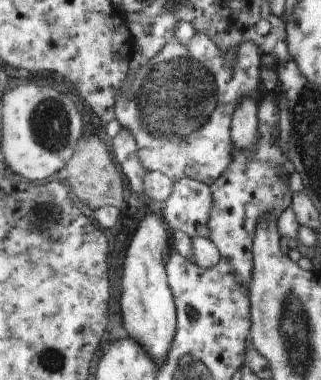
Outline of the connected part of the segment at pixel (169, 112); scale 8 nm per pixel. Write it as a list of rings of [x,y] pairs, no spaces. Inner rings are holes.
[[[197,32],[196,35],[194,35],[192,39],[189,39],[184,45],[177,41],[175,35],[170,41],[167,41],[167,44],[164,45],[161,52],[157,53],[156,57],[150,59],[150,63],[148,63],[148,65],[144,65],[136,71],[132,85],[128,87],[128,91],[126,91],[126,93],[123,93],[118,98],[118,101],[115,101],[114,105],[115,118],[118,119],[123,128],[130,130],[130,133],[132,133],[134,139],[136,140],[138,157],[144,166],[144,169],[147,172],[157,171],[163,173],[173,182],[186,177],[200,181],[208,186],[215,183],[222,176],[222,173],[225,173],[226,169],[230,167],[230,163],[232,163],[232,155],[234,155],[235,146],[233,145],[231,139],[230,123],[232,123],[232,113],[234,113],[234,109],[238,109],[238,105],[240,105],[246,97],[250,97],[252,101],[258,103],[264,96],[261,82],[261,59],[262,52],[254,41],[242,42],[240,47],[238,47],[237,67],[234,70],[230,69],[230,67],[226,65],[224,54],[220,51],[220,49],[218,49],[218,47],[216,47],[206,33]]]

